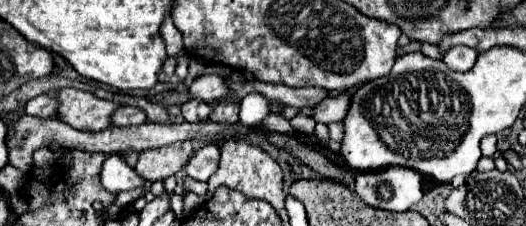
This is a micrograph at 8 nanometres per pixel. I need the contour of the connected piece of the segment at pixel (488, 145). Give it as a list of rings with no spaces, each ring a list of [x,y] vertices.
[[[496,134],[484,136],[481,141],[482,155],[491,157],[496,152],[497,137]]]

